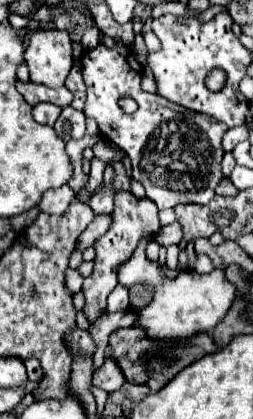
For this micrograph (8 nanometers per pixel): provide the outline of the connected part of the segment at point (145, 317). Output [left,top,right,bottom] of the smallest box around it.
[119,235,235,339]

